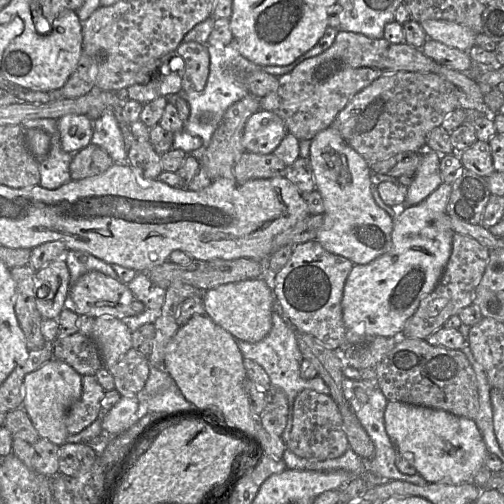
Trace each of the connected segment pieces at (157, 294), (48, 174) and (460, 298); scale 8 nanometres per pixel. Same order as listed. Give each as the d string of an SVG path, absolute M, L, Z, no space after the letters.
M137 272L134 279L126 284L135 300L144 304L144 311L136 316L127 316L123 323L132 331L140 326L153 323L160 316L165 301L166 290L155 285L146 273Z
M36 118L25 121L22 126L25 130L42 129L50 136L49 153L39 163L40 186L57 189L71 181L69 168L74 154L65 152L61 148L57 119Z
M455 233L452 239L452 251L442 276L435 289L423 298L416 312L410 317L403 329L403 336L410 339L426 339L442 328L454 315L473 304L475 289L479 285L489 261L489 250L472 237Z

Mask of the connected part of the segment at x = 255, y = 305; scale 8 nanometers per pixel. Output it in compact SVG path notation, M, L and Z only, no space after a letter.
M260 277L219 285L202 294L204 314L234 338L249 343L261 341L272 328L275 296L267 281Z

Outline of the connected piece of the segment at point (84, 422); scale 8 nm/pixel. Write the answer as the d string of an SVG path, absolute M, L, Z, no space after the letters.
M82 376L82 395L67 411L66 429L75 435L102 416L101 400L105 390L95 376Z

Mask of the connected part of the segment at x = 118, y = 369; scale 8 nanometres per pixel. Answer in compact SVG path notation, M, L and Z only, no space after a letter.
M133 348L108 370L122 397L141 395L150 373L148 357Z

